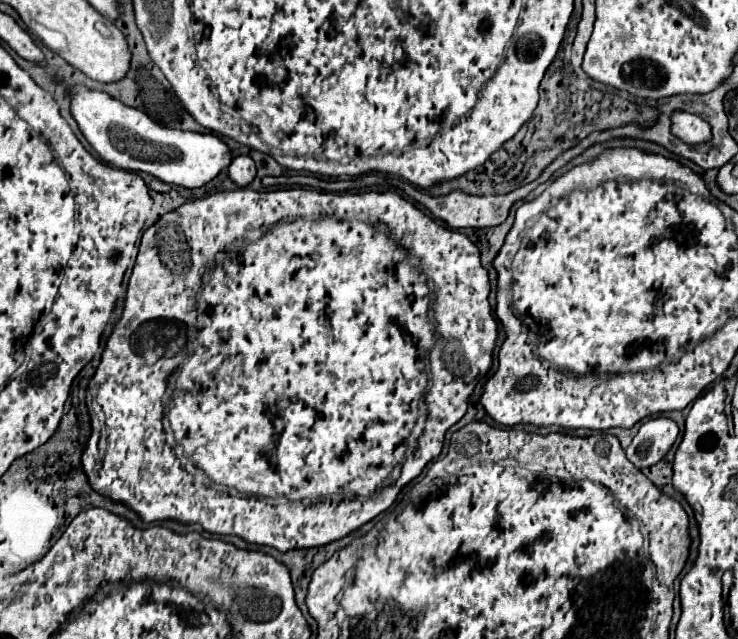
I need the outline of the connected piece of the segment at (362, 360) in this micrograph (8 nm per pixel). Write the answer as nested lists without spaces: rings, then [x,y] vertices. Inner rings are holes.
[[[236,189],[236,191],[224,191],[224,193],[214,193],[214,195],[210,195],[210,197],[204,197],[204,199],[196,199],[196,201],[190,201],[190,203],[186,203],[186,205],[182,205],[182,207],[178,207],[178,209],[176,209],[176,211],[170,211],[170,213],[166,213],[166,215],[164,215],[164,217],[160,217],[160,219],[158,219],[158,221],[156,221],[156,223],[154,223],[154,225],[152,225],[152,227],[150,227],[150,229],[146,229],[146,231],[144,231],[144,237],[142,237],[142,243],[140,243],[140,251],[138,251],[138,257],[136,257],[136,265],[134,265],[134,271],[132,271],[132,277],[130,277],[130,281],[128,281],[128,293],[126,293],[126,305],[124,305],[124,313],[122,313],[122,319],[120,319],[120,321],[118,321],[118,325],[116,325],[116,327],[114,327],[114,331],[112,331],[112,335],[110,335],[110,337],[108,337],[108,343],[106,343],[106,349],[104,349],[104,353],[102,353],[102,361],[100,361],[100,365],[98,365],[98,369],[96,369],[96,373],[94,373],[94,377],[92,377],[92,379],[90,379],[90,383],[88,383],[88,393],[86,393],[86,403],[88,403],[88,409],[90,409],[90,415],[92,415],[92,435],[90,435],[90,439],[88,439],[88,445],[86,445],[86,449],[84,449],[84,471],[86,471],[86,475],[88,475],[88,479],[90,479],[90,483],[92,483],[92,487],[94,487],[94,489],[96,489],[96,491],[98,491],[98,493],[102,493],[102,495],[108,495],[108,497],[112,497],[112,499],[116,499],[116,501],[122,501],[122,503],[126,503],[126,505],[128,505],[128,507],[130,507],[130,509],[134,509],[134,511],[136,511],[136,513],[138,513],[138,515],[140,515],[140,517],[142,517],[142,519],[144,519],[144,521],[146,521],[146,523],[152,523],[152,521],[164,521],[164,519],[180,519],[180,521],[184,521],[184,523],[200,523],[200,525],[202,525],[202,527],[204,527],[204,529],[206,529],[206,531],[210,531],[210,533],[218,533],[218,535],[238,535],[238,537],[242,537],[242,539],[244,539],[244,541],[248,541],[248,543],[256,543],[256,545],[270,545],[270,547],[276,547],[276,549],[278,549],[278,551],[290,551],[290,549],[304,549],[304,547],[320,547],[320,545],[326,545],[326,543],[330,543],[330,541],[336,541],[336,539],[342,539],[342,537],[346,537],[346,535],[348,535],[348,533],[350,533],[350,531],[354,531],[354,529],[358,529],[358,527],[360,527],[360,525],[362,525],[362,523],[366,523],[366,521],[370,521],[370,519],[374,519],[374,517],[376,517],[376,515],[380,515],[380,513],[382,513],[382,511],[386,511],[386,509],[388,509],[388,508],[389,508],[389,507],[390,507],[390,506],[392,506],[392,505],[393,505],[393,504],[394,504],[394,499],[396,499],[396,498],[397,498],[397,495],[398,495],[398,494],[399,494],[399,492],[400,492],[400,490],[402,490],[402,488],[403,488],[403,487],[404,487],[404,486],[405,486],[405,485],[407,485],[407,484],[408,484],[408,483],[410,483],[410,482],[412,482],[412,481],[413,481],[413,480],[414,480],[414,477],[418,477],[418,476],[419,476],[419,475],[420,475],[420,473],[422,473],[422,470],[423,470],[423,469],[424,469],[424,467],[426,467],[426,465],[428,465],[428,461],[430,461],[430,459],[434,459],[434,457],[438,457],[438,455],[440,455],[440,451],[442,451],[442,441],[444,441],[444,433],[446,433],[446,431],[448,431],[448,429],[450,429],[450,427],[452,427],[452,425],[454,425],[454,423],[456,423],[456,421],[460,421],[460,419],[462,419],[462,415],[464,415],[464,413],[466,413],[466,407],[468,407],[468,397],[470,397],[470,393],[472,393],[472,389],[474,389],[474,385],[476,385],[476,381],[478,381],[478,377],[482,377],[482,375],[484,375],[484,373],[486,373],[486,371],[488,371],[488,369],[490,369],[490,365],[492,365],[492,351],[494,351],[494,343],[496,343],[496,331],[498,331],[498,323],[496,323],[496,319],[494,319],[494,317],[492,317],[492,311],[490,311],[490,303],[488,303],[488,293],[490,293],[490,283],[488,283],[488,271],[486,271],[486,269],[484,269],[484,267],[482,267],[482,265],[480,265],[480,253],[478,253],[478,249],[476,249],[476,245],[474,245],[474,243],[472,243],[472,241],[470,241],[470,239],[468,239],[468,237],[466,237],[466,235],[464,235],[464,233],[458,233],[458,231],[452,231],[452,229],[448,229],[448,227],[444,227],[444,225],[438,225],[438,223],[436,223],[436,221],[432,221],[432,219],[430,219],[430,217],[428,217],[428,215],[424,215],[424,213],[422,213],[422,211],[418,211],[418,209],[416,209],[416,207],[414,207],[414,205],[410,205],[410,203],[406,203],[406,199],[402,199],[402,197],[400,197],[400,195],[396,195],[396,193],[364,193],[364,195],[334,195],[334,193],[320,193],[320,191],[314,191],[314,189],[282,189],[282,191],[250,191],[250,189]],[[356,213],[358,213],[358,215],[362,215],[362,217],[364,217],[364,221],[372,221],[372,223],[374,223],[374,227],[372,227],[372,225],[370,225],[370,223],[364,223],[364,221],[358,221],[358,219],[360,219],[360,217],[354,217],[354,215],[356,215]],[[250,227],[272,227],[272,229],[270,229],[270,231],[266,231],[266,233],[262,233],[262,235],[260,235],[260,239],[258,239],[258,241],[252,241],[252,243],[248,243],[248,245],[246,245],[246,247],[244,247],[244,243],[242,243],[242,237],[244,237],[244,235],[246,235],[246,233],[248,233],[248,231],[250,231]],[[224,253],[226,253],[226,257],[224,257],[224,259],[222,259],[222,261],[220,261],[220,263],[218,263],[218,265],[216,265],[216,255],[224,255]],[[406,255],[408,255],[408,257],[416,257],[416,259],[418,259],[418,261],[420,261],[420,267],[424,267],[424,269],[426,269],[426,275],[424,275],[424,273],[418,273],[418,271],[414,271],[414,269],[412,269],[412,267],[410,267],[410,265],[408,265],[408,261],[406,261]],[[208,271],[210,271],[210,281],[208,281],[208,285],[206,285],[206,287],[204,287],[204,293],[202,293],[202,299],[200,299],[200,301],[198,301],[198,319],[196,319],[196,295],[198,295],[198,289],[200,289],[200,285],[202,285],[202,279],[204,279],[204,275],[206,275],[206,273],[208,273]],[[426,279],[428,279],[428,283],[430,283],[430,285],[432,285],[432,287],[434,287],[434,293],[436,293],[436,299],[434,299],[434,301],[432,301],[432,319],[434,319],[434,321],[436,321],[436,331],[438,331],[438,339],[436,339],[436,343],[434,343],[434,347],[432,347],[432,367],[430,367],[430,369],[432,369],[432,375],[430,375],[430,383],[432,383],[432,385],[430,385],[430,391],[428,391],[428,393],[426,393],[426,404],[425,404],[425,403],[424,403],[424,402],[422,402],[422,397],[424,397],[424,395],[425,395],[425,392],[426,392],[426,390],[427,390],[427,383],[428,383],[428,380],[429,380],[429,378],[428,378],[428,376],[427,376],[427,373],[426,373],[426,371],[425,371],[425,363],[424,363],[424,361],[422,361],[422,359],[420,359],[420,339],[430,339],[430,335],[432,335],[432,327],[430,327],[430,319],[428,319],[428,305],[430,305],[430,291],[428,291],[428,285],[426,285]],[[448,339],[456,339],[456,341],[460,341],[460,345],[462,345],[462,353],[448,353]],[[178,365],[182,365],[182,367],[180,367],[180,371],[178,371],[178,375],[176,375],[176,391],[174,391],[174,393],[172,393],[172,399],[170,399],[170,409],[168,409],[168,419],[170,419],[170,423],[169,423],[169,421],[168,421],[168,419],[167,419],[167,417],[166,417],[166,416],[164,416],[164,411],[166,411],[166,403],[162,403],[162,401],[164,401],[164,395],[166,395],[166,387],[168,387],[168,379],[170,379],[170,375],[172,375],[172,373],[174,373],[174,371],[176,371],[176,369],[178,369]],[[102,431],[106,431],[106,449],[104,449],[104,453],[102,453],[102,457],[100,457],[100,447],[98,447],[98,441],[100,441],[100,437],[102,437]],[[174,437],[176,437],[176,441],[180,441],[180,443],[182,443],[182,445],[184,445],[184,451],[186,451],[186,455],[190,455],[190,457],[192,457],[192,461],[194,461],[194,463],[196,463],[196,465],[198,465],[198,467],[200,467],[200,469],[202,469],[202,471],[206,471],[206,473],[208,473],[208,475],[210,475],[210,479],[212,479],[212,481],[214,481],[214,483],[224,483],[224,485],[230,485],[230,487],[236,487],[236,489],[238,489],[238,491],[242,491],[242,493],[246,493],[246,495],[238,495],[238,493],[236,493],[236,495],[230,495],[230,493],[220,493],[220,491],[218,491],[218,489],[212,489],[212,487],[206,487],[206,485],[209,485],[209,483],[210,483],[210,482],[209,482],[209,479],[207,479],[207,478],[206,478],[206,479],[204,479],[204,485],[202,485],[202,487],[196,487],[196,485],[194,485],[194,477],[192,477],[192,475],[194,475],[194,476],[195,476],[195,474],[197,474],[197,473],[198,473],[198,472],[196,472],[196,471],[197,471],[197,470],[198,470],[198,469],[197,469],[197,468],[196,468],[196,467],[195,467],[195,465],[194,465],[194,464],[193,464],[193,463],[191,463],[191,461],[190,461],[190,460],[189,460],[189,459],[187,459],[187,458],[186,458],[186,457],[183,457],[183,455],[184,455],[184,451],[183,451],[183,447],[182,447],[182,446],[181,446],[181,445],[180,445],[180,443],[179,443],[179,442],[176,442],[176,441],[175,441],[175,440],[174,440]],[[406,444],[407,444],[407,445],[408,445],[408,453],[411,453],[411,452],[412,452],[412,451],[413,451],[413,450],[414,450],[414,453],[412,453],[412,455],[410,455],[410,457],[406,457],[406,461],[404,461],[404,463],[403,463],[403,465],[402,465],[402,467],[401,467],[401,473],[400,473],[400,477],[398,477],[398,481],[396,481],[396,483],[392,483],[392,485],[386,485],[386,487],[382,487],[382,483],[384,483],[384,479],[386,479],[386,477],[388,477],[388,475],[390,475],[390,471],[392,471],[392,469],[394,469],[394,467],[396,467],[396,465],[398,465],[398,463],[400,463],[400,459],[402,459],[402,457],[404,457],[404,451],[406,451]],[[254,495],[262,495],[262,497],[268,497],[268,495],[270,495],[270,497],[276,497],[276,495],[284,495],[284,497],[288,497],[288,499],[290,499],[290,501],[288,501],[288,503],[284,503],[284,505],[270,505],[270,503],[266,503],[266,501],[262,501],[262,499],[256,499],[256,497],[254,497]],[[330,495],[339,495],[339,496],[341,496],[341,497],[342,497],[342,498],[346,498],[346,497],[347,497],[347,496],[348,496],[348,495],[364,495],[364,497],[368,497],[368,499],[366,499],[366,501],[346,501],[346,499],[342,499],[342,501],[338,501],[338,503],[332,503],[332,501],[314,501],[314,499],[322,499],[322,497],[330,497]]]

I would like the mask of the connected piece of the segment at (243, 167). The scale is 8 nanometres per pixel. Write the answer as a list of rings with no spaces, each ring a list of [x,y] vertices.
[[[240,155],[236,157],[230,167],[228,167],[228,177],[238,185],[238,187],[246,187],[254,181],[256,177],[256,167],[254,167],[254,161],[252,157],[248,155]]]

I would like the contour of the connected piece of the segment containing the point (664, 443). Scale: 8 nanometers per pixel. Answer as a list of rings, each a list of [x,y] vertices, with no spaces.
[[[656,417],[642,423],[632,443],[626,447],[626,457],[638,469],[656,465],[666,457],[678,439],[678,425],[668,417]]]

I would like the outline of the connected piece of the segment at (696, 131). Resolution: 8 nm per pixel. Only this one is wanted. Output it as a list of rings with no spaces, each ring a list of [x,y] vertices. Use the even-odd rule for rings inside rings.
[[[676,110],[671,115],[671,131],[688,145],[697,145],[711,140],[710,125],[697,115]]]

